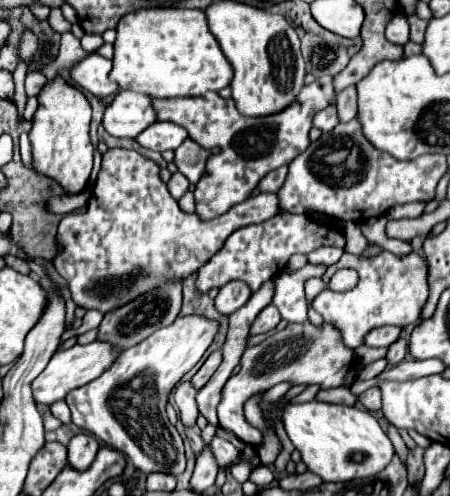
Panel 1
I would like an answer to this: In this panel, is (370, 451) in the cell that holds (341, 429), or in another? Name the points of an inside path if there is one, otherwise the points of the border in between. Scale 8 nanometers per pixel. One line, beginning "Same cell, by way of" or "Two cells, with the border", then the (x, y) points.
Same cell, by way of (354, 435)

